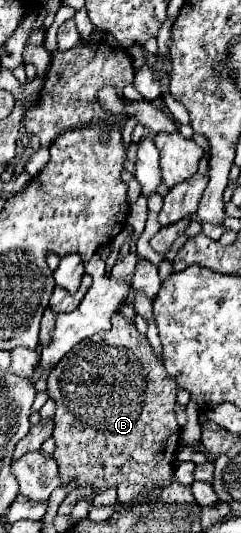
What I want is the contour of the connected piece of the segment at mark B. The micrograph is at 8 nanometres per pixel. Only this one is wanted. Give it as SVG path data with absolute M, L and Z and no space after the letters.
M122 315L112 317L110 331L78 343L78 347L74 347L74 351L70 351L70 355L66 355L66 359L62 359L48 375L48 395L56 401L56 427L52 435L56 443L54 459L58 461L64 485L78 481L78 485L94 487L98 493L116 487L120 505L128 507L130 503L138 503L142 493L156 493L162 485L168 485L174 477L180 441L180 427L174 415L176 389L178 385L166 373L164 363L154 357L146 337Z

